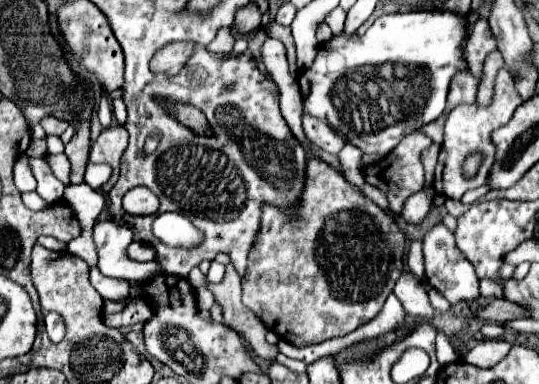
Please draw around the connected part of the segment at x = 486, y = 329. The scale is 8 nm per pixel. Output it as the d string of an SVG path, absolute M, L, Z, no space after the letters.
M486 323L482 326L480 332L485 338L497 339L505 333L505 329L502 325L498 325L495 323Z

